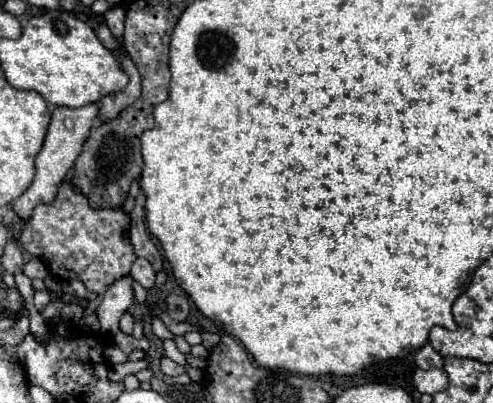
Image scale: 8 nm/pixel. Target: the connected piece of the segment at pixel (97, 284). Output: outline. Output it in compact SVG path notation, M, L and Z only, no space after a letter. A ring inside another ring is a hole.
M65 181L59 185L57 197L51 205L35 207L19 241L27 253L47 261L53 271L61 267L75 273L75 277L81 279L89 291L101 297L111 283L129 273L129 267L135 261L131 243L123 239L123 229L127 227L129 217L121 209L93 211L85 195L73 191L73 187Z

